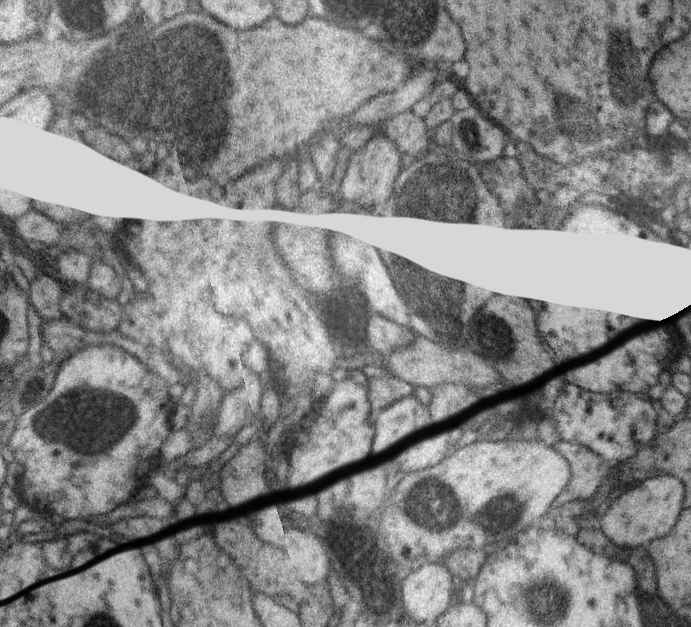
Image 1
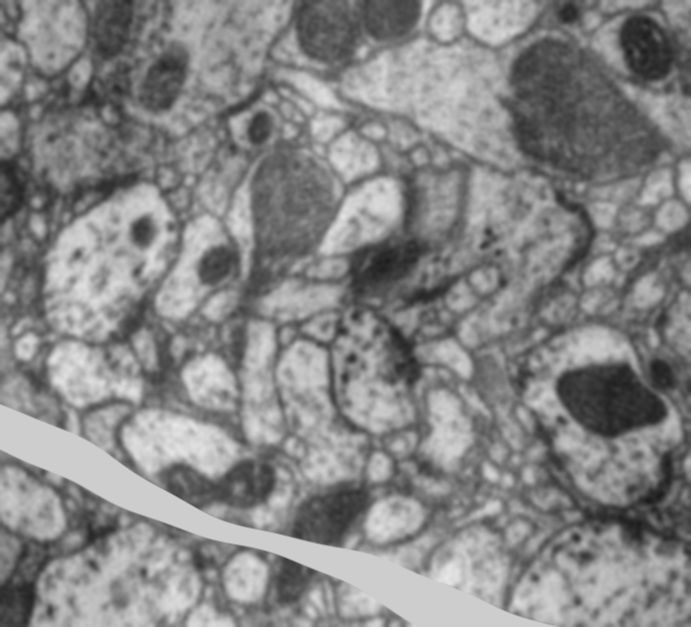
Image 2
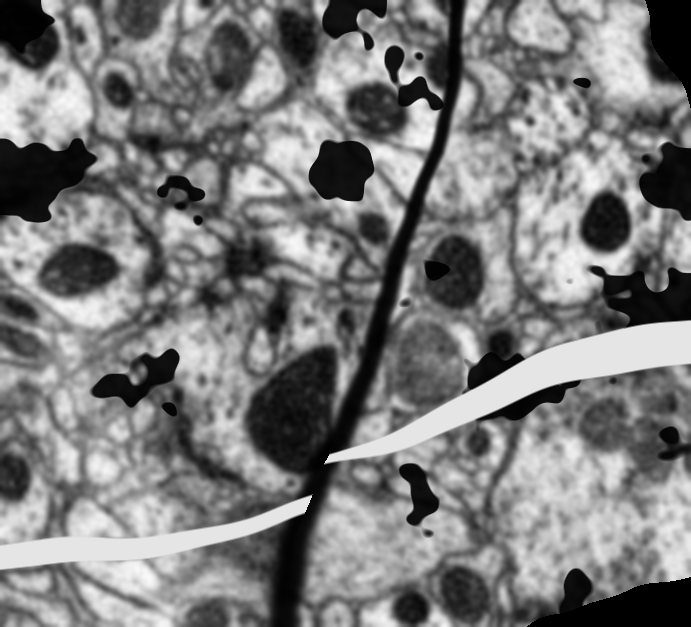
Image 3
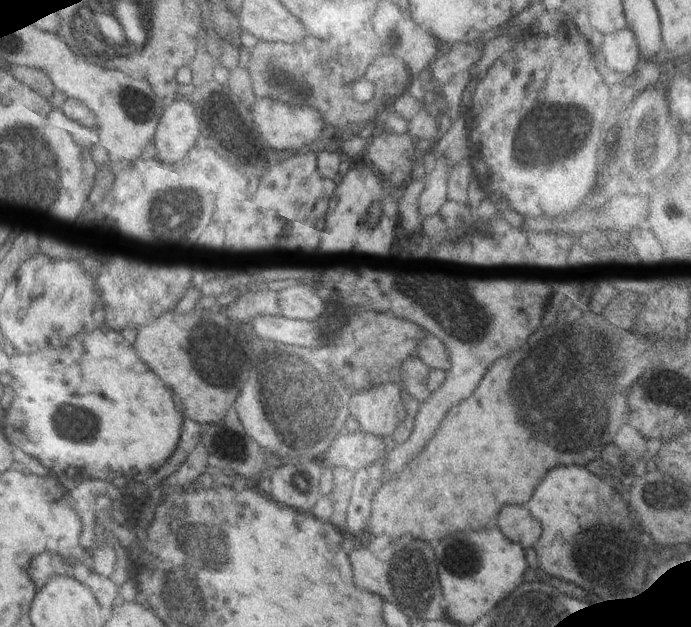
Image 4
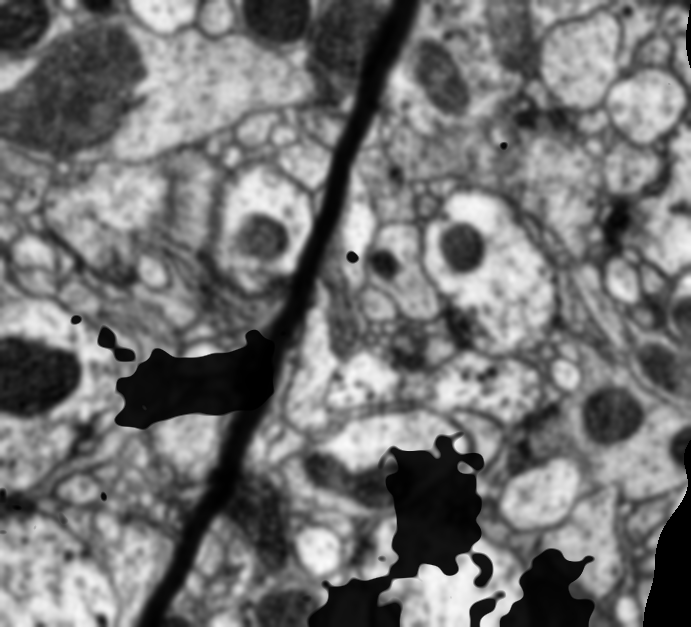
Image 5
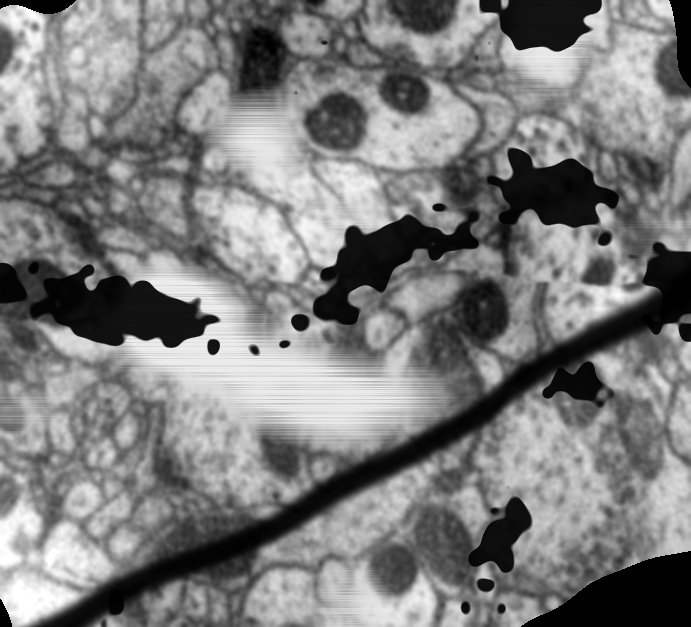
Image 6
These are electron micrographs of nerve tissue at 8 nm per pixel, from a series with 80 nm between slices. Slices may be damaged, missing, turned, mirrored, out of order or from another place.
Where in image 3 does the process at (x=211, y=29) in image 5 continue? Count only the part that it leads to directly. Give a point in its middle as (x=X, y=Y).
(x=335, y=620)

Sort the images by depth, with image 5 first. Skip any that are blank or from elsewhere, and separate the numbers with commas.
5, 2, 1, 6, 4, 3

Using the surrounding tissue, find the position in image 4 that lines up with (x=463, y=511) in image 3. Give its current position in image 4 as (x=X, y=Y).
(x=356, y=520)

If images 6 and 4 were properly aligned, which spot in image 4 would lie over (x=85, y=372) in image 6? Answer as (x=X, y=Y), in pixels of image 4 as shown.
(x=589, y=217)

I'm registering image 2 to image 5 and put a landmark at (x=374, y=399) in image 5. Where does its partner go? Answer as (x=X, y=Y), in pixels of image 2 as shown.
(x=199, y=406)

